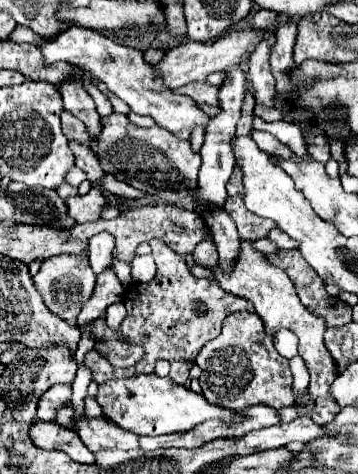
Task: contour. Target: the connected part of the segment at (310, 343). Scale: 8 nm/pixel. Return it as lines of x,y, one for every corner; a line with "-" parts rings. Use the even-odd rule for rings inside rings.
242,241
242,251
240,251
240,257
238,257
236,269
230,277
224,277
218,267
214,267
212,271
216,273
216,281
220,283
220,287
224,291
228,291
232,295
238,295
238,297
242,297
242,299
246,299
254,305
256,313
262,317
262,321
266,325
268,335
276,335
280,329
290,329
298,337
298,353
304,357
304,361
308,365
308,371
310,371
308,391
310,391
312,399
316,401
312,421
318,423
318,425
324,425
324,423
332,421
340,411
340,405
330,395
330,385
336,379
338,369
336,369
336,361
330,359
330,351
324,347
324,331
328,329
326,321
320,315
310,313
302,305
290,277
282,269
268,263
260,251
254,251
250,241

